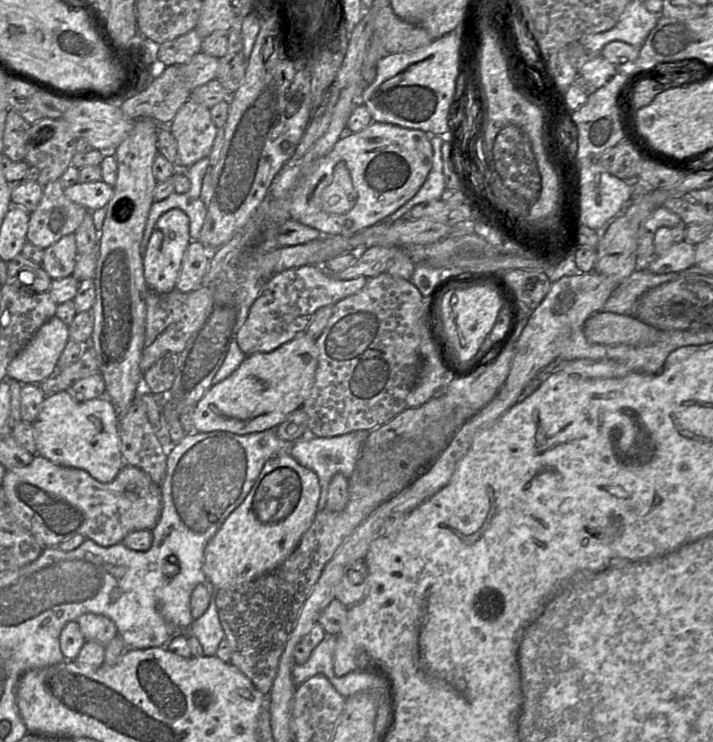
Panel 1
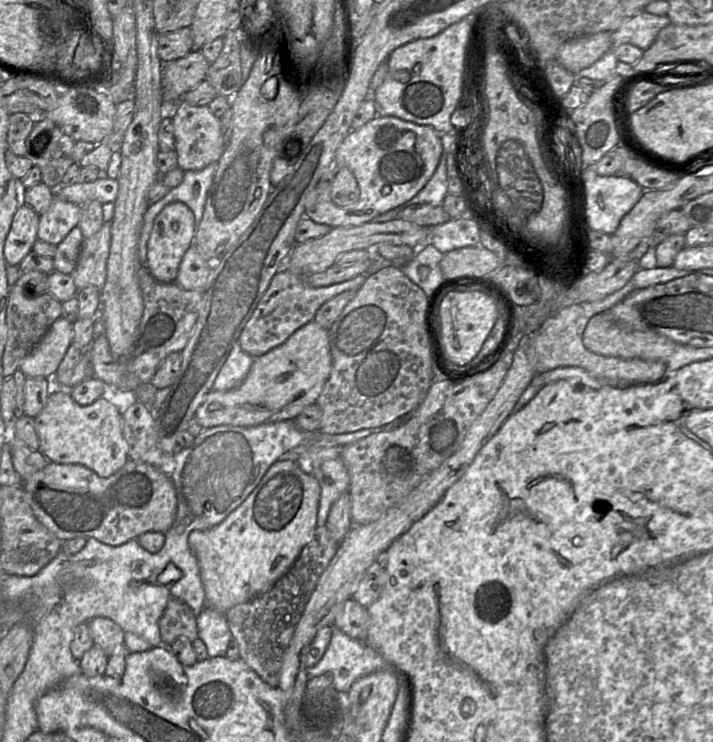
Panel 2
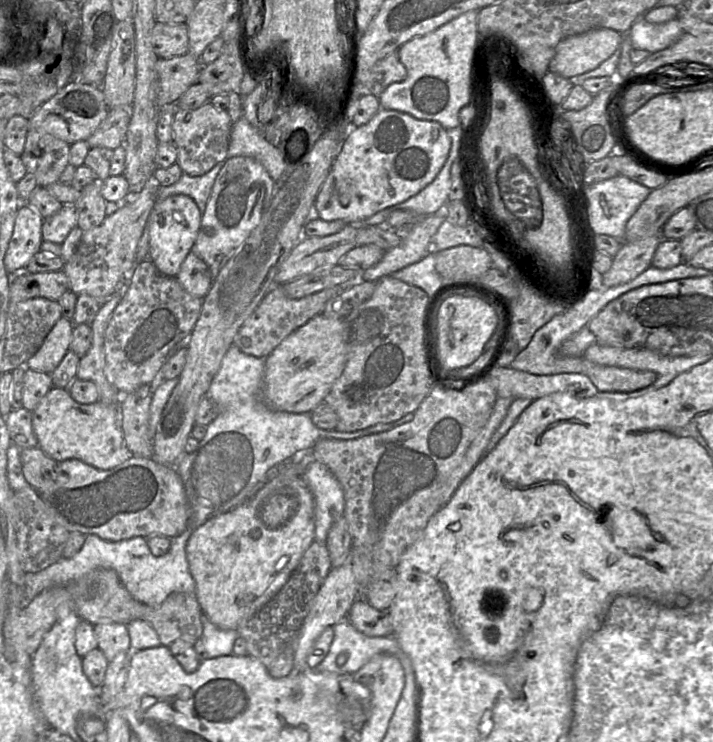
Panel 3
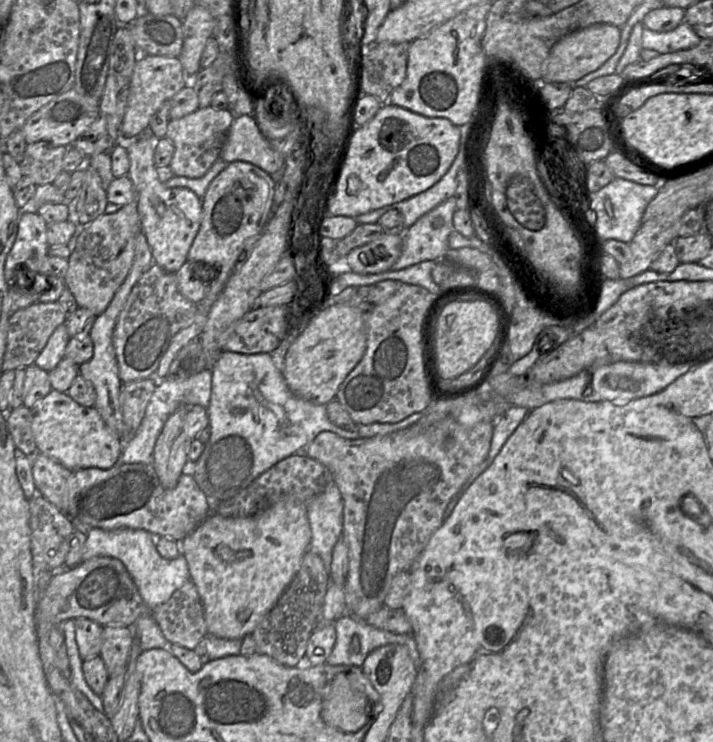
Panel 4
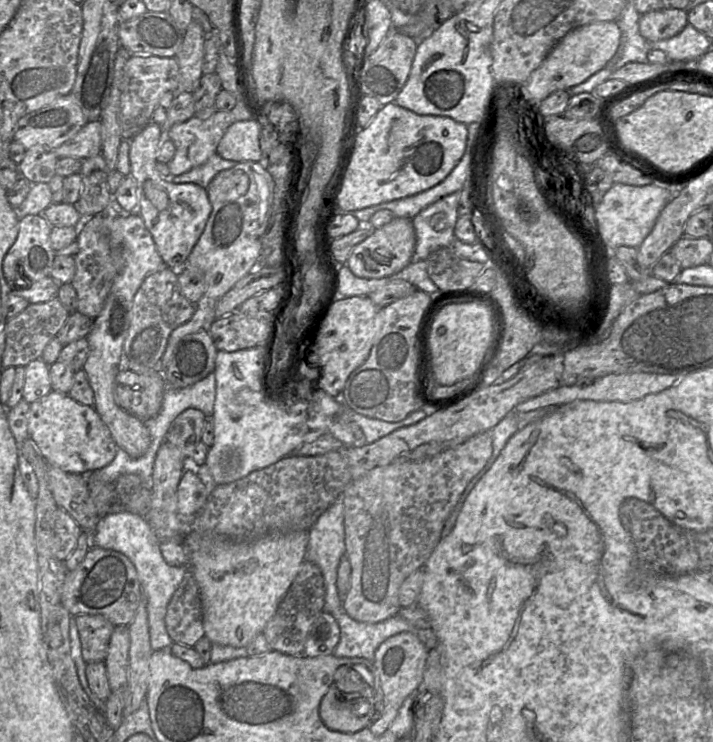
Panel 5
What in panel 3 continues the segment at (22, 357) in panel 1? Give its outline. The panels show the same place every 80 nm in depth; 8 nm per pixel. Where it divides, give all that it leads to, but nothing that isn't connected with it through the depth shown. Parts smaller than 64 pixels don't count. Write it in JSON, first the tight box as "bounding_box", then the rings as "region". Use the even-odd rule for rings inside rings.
{"bounding_box":[25,317,73,374],"region":[[[61,317],[47,335],[39,350],[25,363],[25,367],[51,374],[70,350],[73,327],[72,321]]]}

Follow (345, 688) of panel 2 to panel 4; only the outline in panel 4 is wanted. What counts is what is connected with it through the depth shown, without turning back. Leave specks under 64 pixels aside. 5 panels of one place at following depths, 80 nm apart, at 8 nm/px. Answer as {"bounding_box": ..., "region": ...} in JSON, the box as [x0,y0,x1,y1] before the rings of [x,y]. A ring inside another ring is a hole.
{"bounding_box":[326,615,421,667],"region":[[[344,615],[334,623],[336,642],[326,664],[361,667],[367,656],[387,644],[405,644],[417,666],[421,666],[416,642],[411,634],[397,634],[378,629],[354,616]]]}

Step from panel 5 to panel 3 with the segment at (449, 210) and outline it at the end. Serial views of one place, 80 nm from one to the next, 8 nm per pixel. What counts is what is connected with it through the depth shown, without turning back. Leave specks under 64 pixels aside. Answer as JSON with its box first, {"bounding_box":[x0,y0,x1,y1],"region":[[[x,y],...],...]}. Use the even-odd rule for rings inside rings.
{"bounding_box":[361,205,447,282],"region":[[[446,205],[436,213],[411,226],[401,238],[401,243],[386,251],[382,259],[361,273],[367,282],[377,282],[385,276],[416,263],[429,253],[429,245],[440,225],[447,220]]]}

